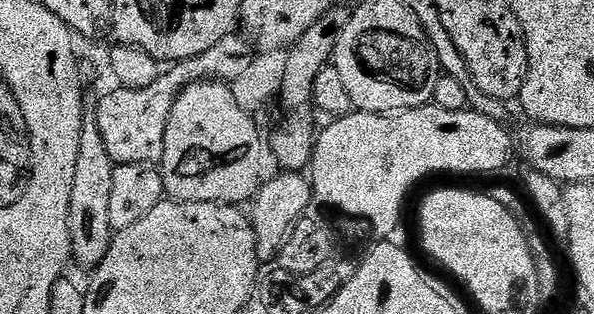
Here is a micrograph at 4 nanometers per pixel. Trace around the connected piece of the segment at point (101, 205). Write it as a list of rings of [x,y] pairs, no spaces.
[[[95,109],[84,110],[83,128],[81,129],[81,145],[77,149],[77,177],[73,177],[73,201],[71,202],[71,254],[74,262],[83,267],[94,269],[109,253],[109,245],[113,232],[109,225],[109,192],[113,189],[113,173],[117,164],[109,157],[109,149],[105,149],[105,137],[101,137],[101,129],[97,121]]]

